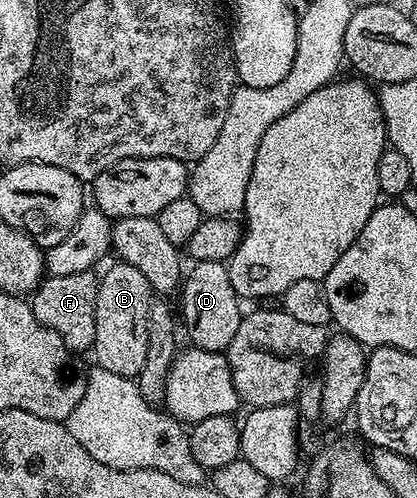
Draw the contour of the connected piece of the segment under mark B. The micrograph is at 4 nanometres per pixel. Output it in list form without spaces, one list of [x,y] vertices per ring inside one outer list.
[[[116,263],[100,274],[95,299],[95,343],[91,350],[96,368],[137,379],[147,354],[147,321],[151,290],[143,271]]]

